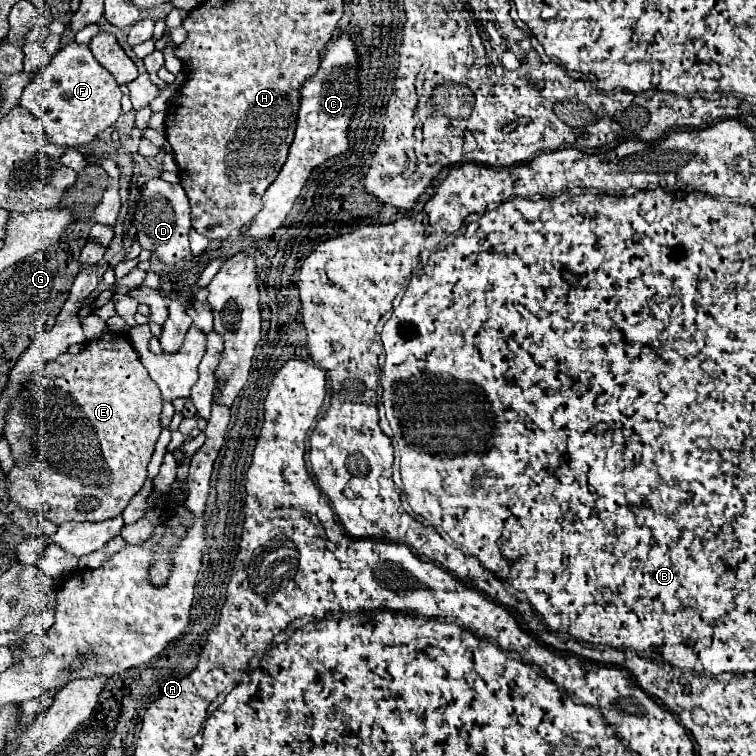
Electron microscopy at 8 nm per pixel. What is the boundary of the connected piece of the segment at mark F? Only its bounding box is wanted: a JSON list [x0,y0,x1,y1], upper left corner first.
[20,42,120,148]

